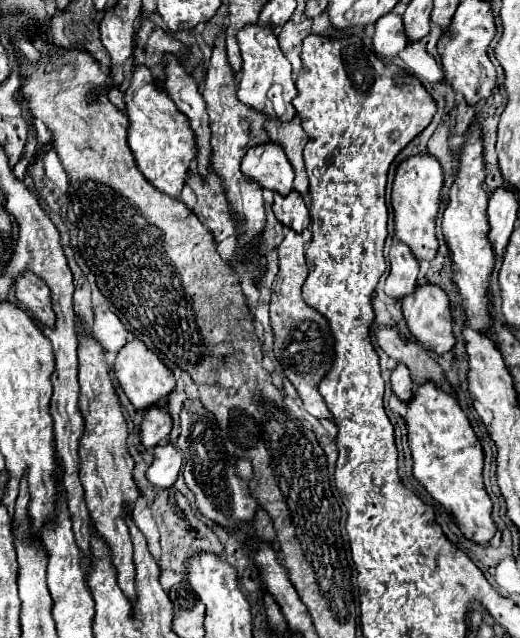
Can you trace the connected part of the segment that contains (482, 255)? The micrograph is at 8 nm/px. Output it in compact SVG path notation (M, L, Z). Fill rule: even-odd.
M474 121L466 133L464 143L460 147L460 159L458 159L458 171L454 177L454 183L450 187L448 205L444 209L442 217L442 233L444 241L450 249L450 261L452 261L452 279L460 289L460 295L464 299L464 309L470 327L478 331L490 333L490 313L488 313L488 299L486 293L490 289L490 273L494 267L494 251L488 243L486 231L488 231L488 217L486 217L486 205L488 205L488 193L482 189L486 171L484 171L484 133L482 125Z

